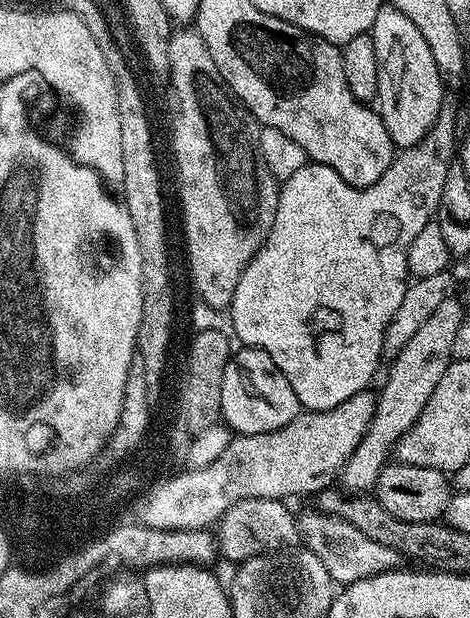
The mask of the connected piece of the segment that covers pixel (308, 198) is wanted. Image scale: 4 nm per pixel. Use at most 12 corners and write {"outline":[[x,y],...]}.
{"outline":[[308,162],[236,282],[308,412],[367,391],[448,172]]}

